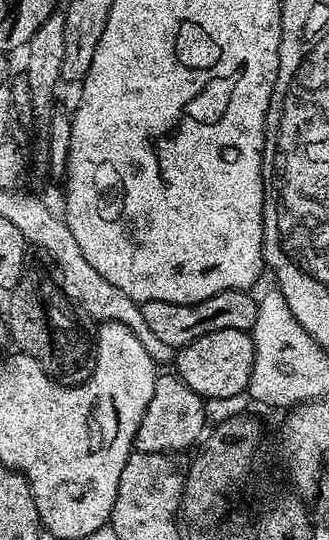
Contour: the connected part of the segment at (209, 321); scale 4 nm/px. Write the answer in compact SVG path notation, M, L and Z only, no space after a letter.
M229 290L196 304L172 304L164 300L152 300L141 303L141 309L145 323L160 340L172 347L181 348L200 336L208 336L208 332L220 332L220 328L253 331L258 304L255 295L252 295L253 293L244 290Z

